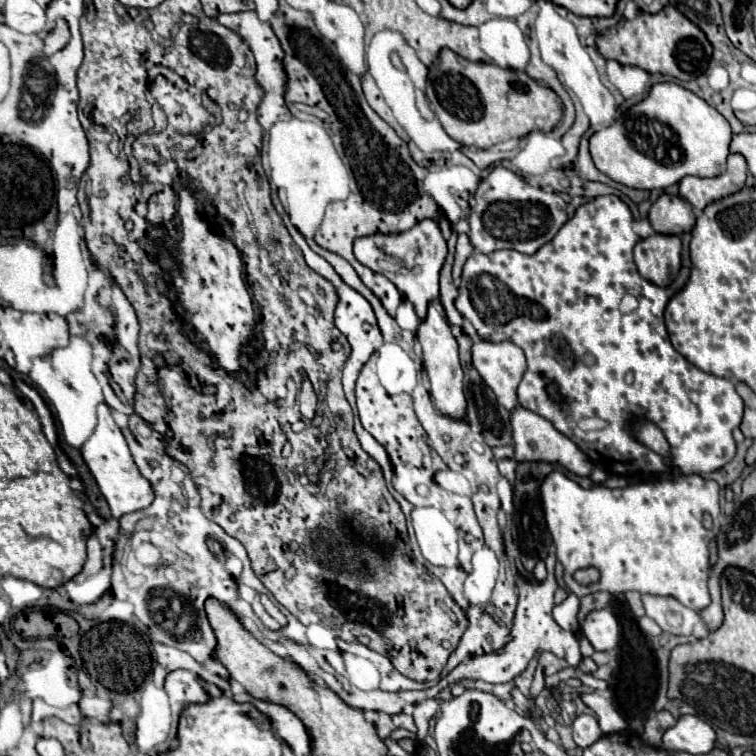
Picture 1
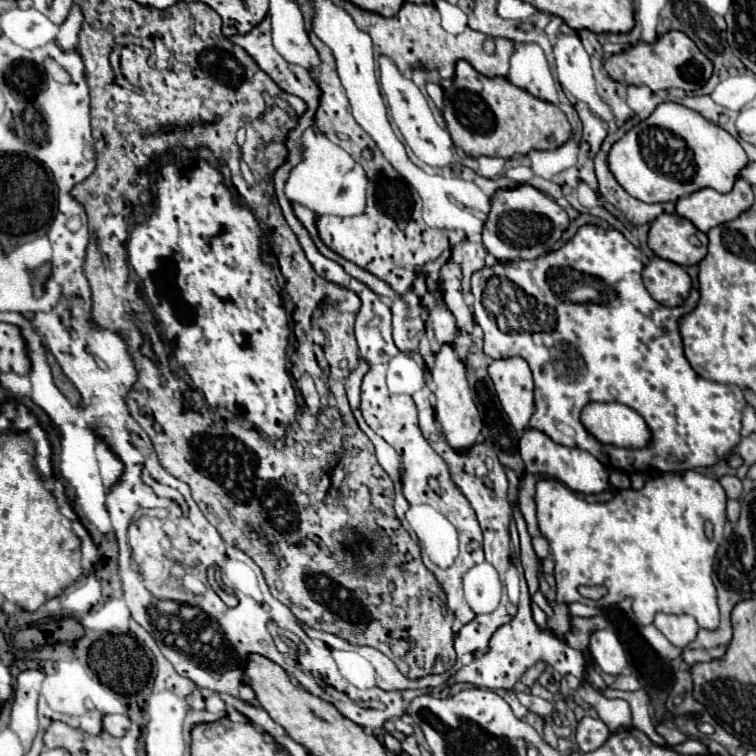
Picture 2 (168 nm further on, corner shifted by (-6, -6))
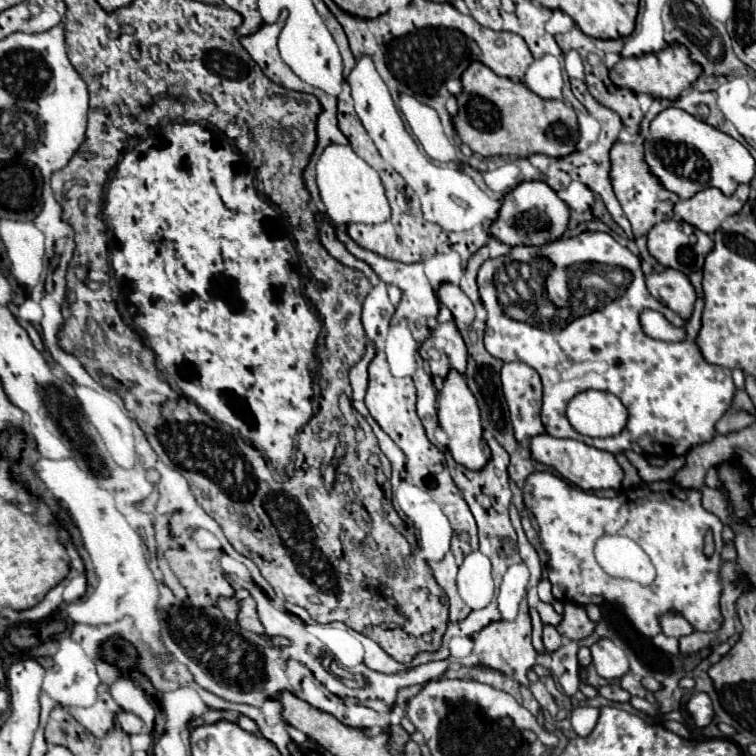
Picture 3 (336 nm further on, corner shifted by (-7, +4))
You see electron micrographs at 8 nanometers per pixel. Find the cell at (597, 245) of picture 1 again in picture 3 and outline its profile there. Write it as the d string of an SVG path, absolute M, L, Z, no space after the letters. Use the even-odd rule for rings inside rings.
M582 232L570 240L556 240L540 248L520 248L518 260L512 254L496 260L490 258L478 270L478 290L488 310L484 334L486 350L502 362L526 362L540 374L544 384L540 416L546 432L554 438L580 440L612 454L634 450L642 456L686 456L694 446L714 438L716 422L732 406L736 386L730 370L708 364L694 342L700 330L702 300L698 298L688 320L662 306L646 290L640 258L608 232ZM536 256L552 264L550 270L546 270L544 284L540 284L540 280L534 282L532 276L522 276L526 272L522 264L536 260ZM508 264L514 264L514 268L518 264L520 302L516 290L512 292L508 288L508 284L512 284ZM596 264L612 268L612 292L606 292L606 286L598 288L602 268L596 270ZM522 286L528 286L532 294L522 296ZM648 308L662 312L672 324L684 328L686 338L682 342L662 342L644 334L640 314ZM582 362L604 362L608 368L576 366ZM590 388L616 394L628 408L632 428L610 438L590 438L576 432L566 418L566 404L578 392Z

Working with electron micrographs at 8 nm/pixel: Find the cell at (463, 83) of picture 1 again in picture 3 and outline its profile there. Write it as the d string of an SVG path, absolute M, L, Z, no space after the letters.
M472 62L462 78L462 92L456 96L458 112L452 116L458 138L480 156L566 156L578 142L578 122L574 108L564 100L544 100L522 82L512 82L494 74L488 66Z

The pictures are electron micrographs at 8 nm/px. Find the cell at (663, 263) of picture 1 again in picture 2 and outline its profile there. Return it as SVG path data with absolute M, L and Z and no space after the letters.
M657 256L645 266L643 284L651 298L667 308L681 306L691 290L689 274L681 266Z

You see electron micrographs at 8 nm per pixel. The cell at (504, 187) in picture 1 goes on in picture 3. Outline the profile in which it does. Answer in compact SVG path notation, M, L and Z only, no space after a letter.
M522 182L504 196L498 218L490 226L490 234L508 246L544 246L548 242L558 240L566 232L568 218L570 218L570 208L566 206L564 200L558 198L558 194L546 182Z

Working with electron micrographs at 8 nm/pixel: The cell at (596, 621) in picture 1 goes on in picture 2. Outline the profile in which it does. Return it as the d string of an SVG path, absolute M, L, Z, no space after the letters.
M611 628L597 630L591 636L589 654L595 660L595 664L601 668L601 672L611 674L611 676L619 676L623 672L623 668L627 666L625 650Z

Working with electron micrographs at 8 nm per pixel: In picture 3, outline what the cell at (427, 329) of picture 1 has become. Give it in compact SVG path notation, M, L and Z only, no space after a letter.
M454 368L448 370L448 376L444 378L442 390L438 392L438 420L442 430L448 434L448 450L452 452L454 460L464 464L466 468L482 468L488 462L490 448L486 440L482 438L482 420L480 420L480 408L474 398L474 394L468 390L462 374Z

